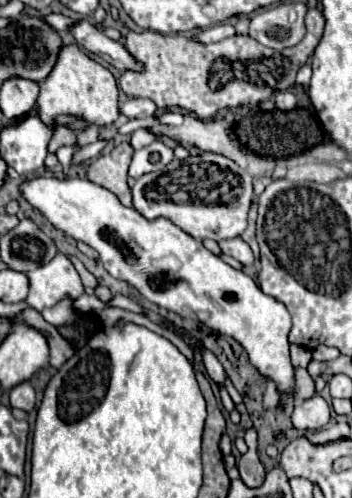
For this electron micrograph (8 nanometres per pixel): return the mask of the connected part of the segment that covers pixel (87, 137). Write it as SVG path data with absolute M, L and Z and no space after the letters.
M99 127L88 128L85 132L78 135L76 145L86 146L88 144L94 143L99 136Z

